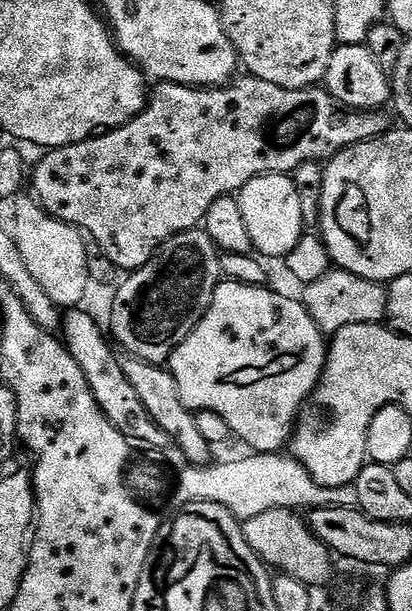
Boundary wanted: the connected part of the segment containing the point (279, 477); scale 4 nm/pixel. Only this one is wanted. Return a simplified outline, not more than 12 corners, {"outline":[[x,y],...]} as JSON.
{"outline":[[251,453],[186,466],[181,501],[240,522],[271,510],[356,508],[295,458]]}

